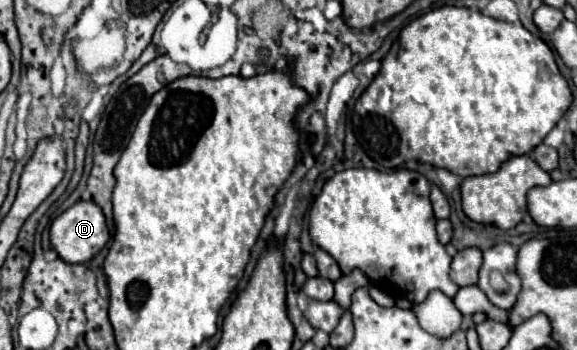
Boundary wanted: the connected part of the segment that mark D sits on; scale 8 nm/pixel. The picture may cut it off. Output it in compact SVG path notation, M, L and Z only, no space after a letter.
M78 201L70 209L66 209L62 215L58 215L50 227L50 243L54 251L66 259L66 263L86 263L94 255L100 253L100 249L108 243L110 231L106 227L106 217L94 201Z

